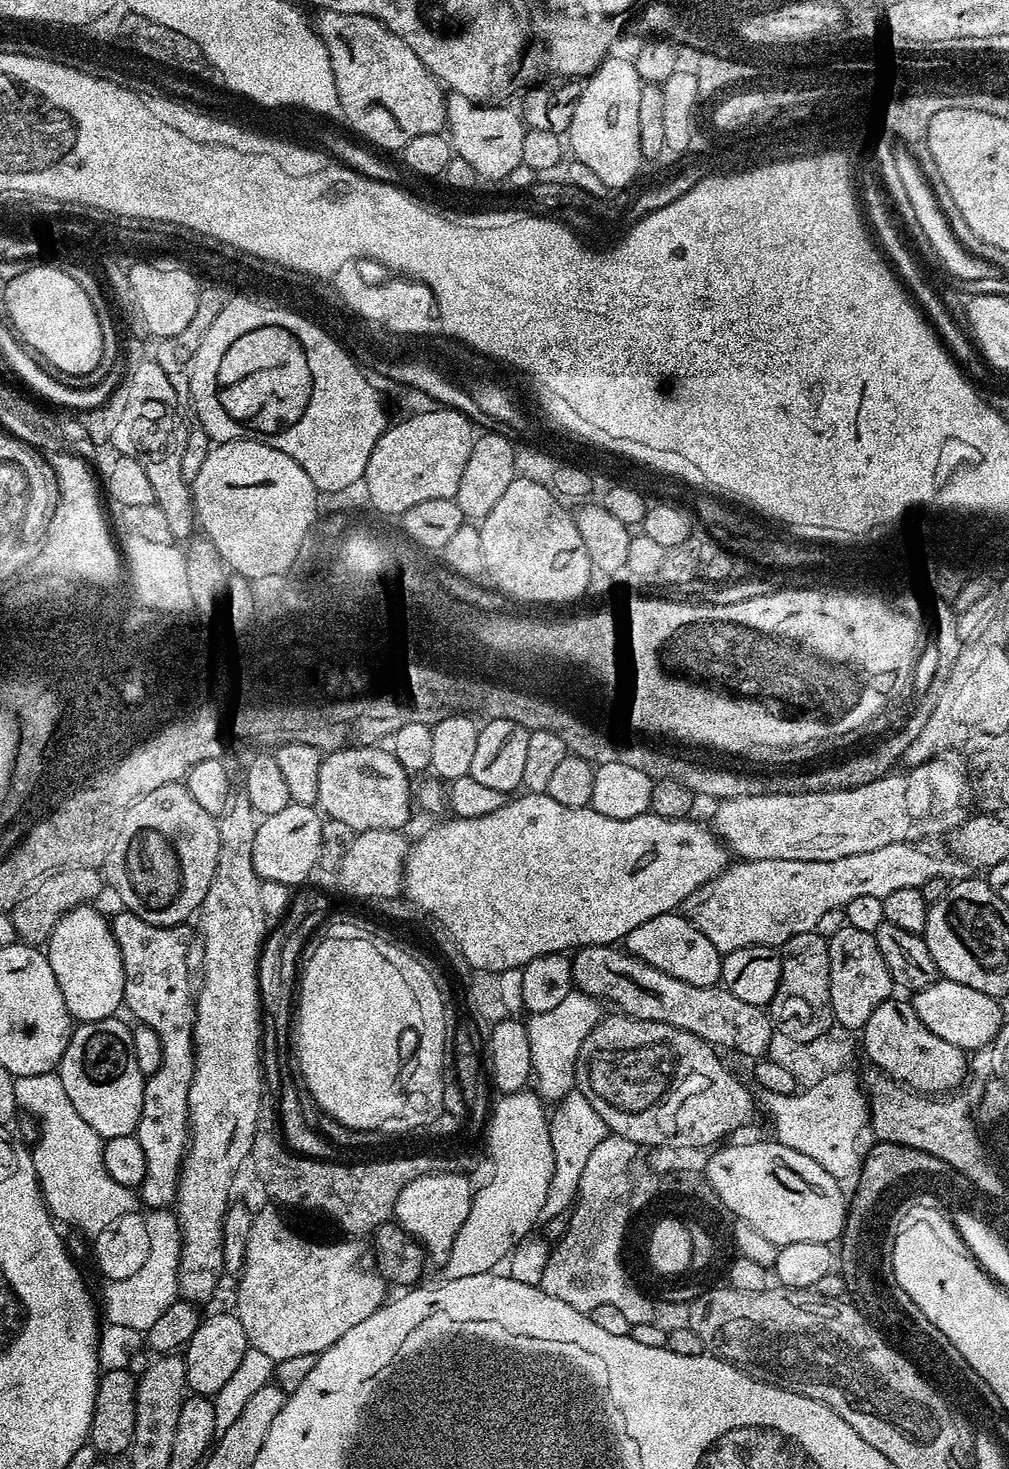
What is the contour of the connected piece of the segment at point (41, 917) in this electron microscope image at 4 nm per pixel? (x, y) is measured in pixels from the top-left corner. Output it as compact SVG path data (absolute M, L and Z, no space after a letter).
M77 868L75 871L62 869L45 875L41 884L37 883L31 892L10 911L17 941L40 946L47 941L54 926L70 910L91 905L102 888L102 876L95 868Z

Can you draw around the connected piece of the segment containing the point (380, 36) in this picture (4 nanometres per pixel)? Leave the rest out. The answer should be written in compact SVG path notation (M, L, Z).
M326 8L315 15L315 30L330 54L334 70L339 115L358 135L365 136L369 145L402 150L418 134L445 131L448 118L445 89L398 34L366 14L342 14Z

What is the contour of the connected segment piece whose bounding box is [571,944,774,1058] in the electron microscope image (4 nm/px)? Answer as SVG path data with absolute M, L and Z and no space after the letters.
M599 944L581 948L571 957L574 988L613 1004L613 1009L636 1020L653 1020L686 1030L721 1049L733 1048L744 1056L760 1058L774 1037L769 1013L734 998L723 986L690 986L630 955L623 947Z

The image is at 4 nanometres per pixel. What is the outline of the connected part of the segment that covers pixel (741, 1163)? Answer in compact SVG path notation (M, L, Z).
M772 1138L756 1140L753 1144L727 1144L711 1153L713 1156L709 1158L708 1165L702 1168L702 1175L736 1220L754 1226L758 1234L770 1238L770 1242L777 1246L790 1242L832 1244L839 1241L846 1215L846 1192L844 1196L840 1189L843 1188L841 1181L826 1174L826 1170L822 1170L814 1158L806 1158L806 1154L798 1154L798 1150L790 1150L790 1146L777 1144Z

